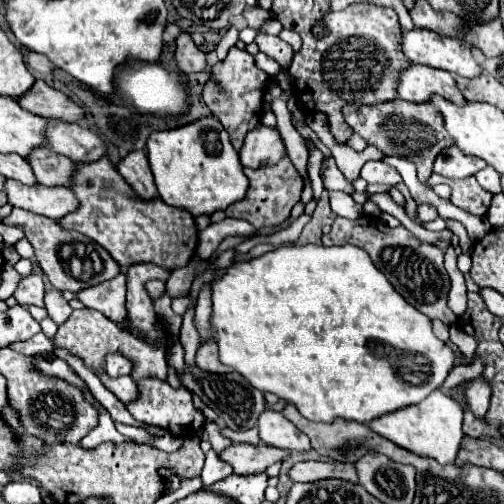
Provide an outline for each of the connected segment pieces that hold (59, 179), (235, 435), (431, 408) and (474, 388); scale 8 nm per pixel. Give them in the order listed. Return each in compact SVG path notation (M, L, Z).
M44 146L44 148L36 148L36 152L28 156L28 164L32 166L32 172L40 184L70 186L74 164L66 156L60 156Z
M224 426L224 428L222 428L222 436L230 438L232 442L248 442L248 444L258 444L258 442L260 442L256 428L250 428L248 432L230 432L230 430Z
M440 390L426 396L420 404L410 404L408 408L400 408L400 412L388 412L388 416L380 416L368 424L376 434L392 440L394 444L416 452L420 456L432 456L440 464L454 462L460 440L464 436L462 432L462 406L452 400L450 396L442 394Z
M480 378L470 382L466 386L466 402L468 402L470 410L478 418L482 418L486 414L486 410L488 410L488 402L490 402L490 386L488 386L488 382L484 382Z

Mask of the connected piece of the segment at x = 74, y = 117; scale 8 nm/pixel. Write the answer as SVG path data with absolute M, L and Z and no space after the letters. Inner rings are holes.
M36 80L16 102L24 110L44 118L56 118L62 122L78 122L84 118L84 110L78 104L74 104L64 92L48 86L44 80Z

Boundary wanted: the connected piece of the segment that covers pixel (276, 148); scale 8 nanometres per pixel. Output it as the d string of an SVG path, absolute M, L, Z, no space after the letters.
M256 126L248 136L244 138L244 146L240 150L240 160L244 166L250 168L262 168L278 164L284 156L288 156L284 140L280 138L278 128L270 126Z

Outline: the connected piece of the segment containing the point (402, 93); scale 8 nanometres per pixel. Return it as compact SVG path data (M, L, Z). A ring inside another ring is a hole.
M408 64L396 78L396 92L402 100L424 102L432 94L440 94L454 104L464 104L464 96L458 90L450 72L440 68L428 68L426 64Z

